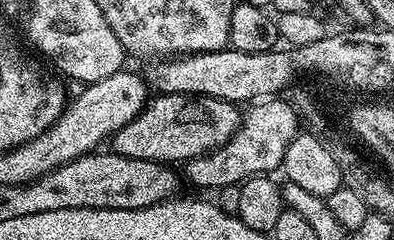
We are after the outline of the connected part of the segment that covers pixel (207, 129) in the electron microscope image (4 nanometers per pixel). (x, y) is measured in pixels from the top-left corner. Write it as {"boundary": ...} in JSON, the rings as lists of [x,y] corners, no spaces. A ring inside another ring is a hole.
{"boundary":[[[187,93],[154,96],[131,123],[119,127],[111,138],[112,152],[127,159],[147,159],[162,163],[184,163],[192,157],[226,145],[241,125],[242,110],[232,101],[198,97]],[[238,109],[238,110],[237,110]]]}

